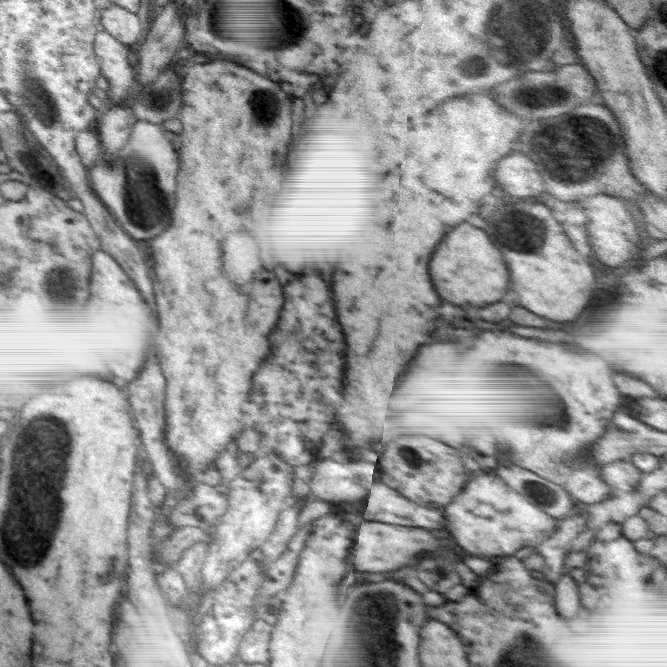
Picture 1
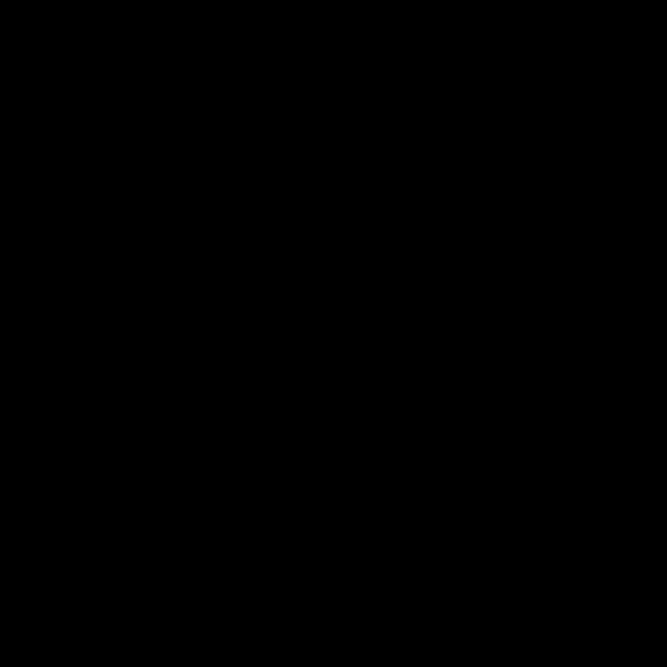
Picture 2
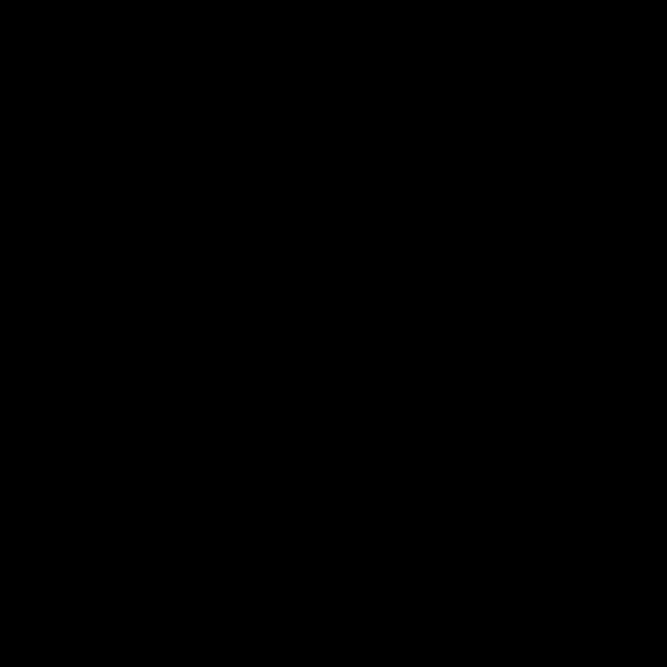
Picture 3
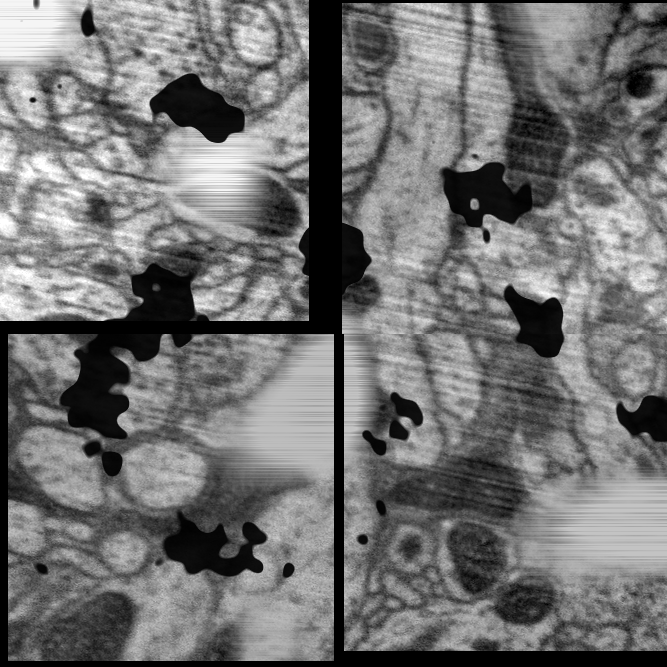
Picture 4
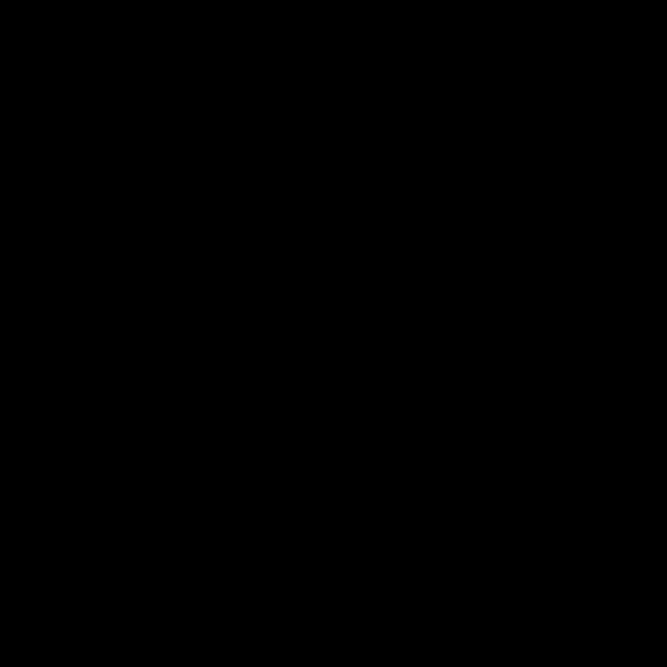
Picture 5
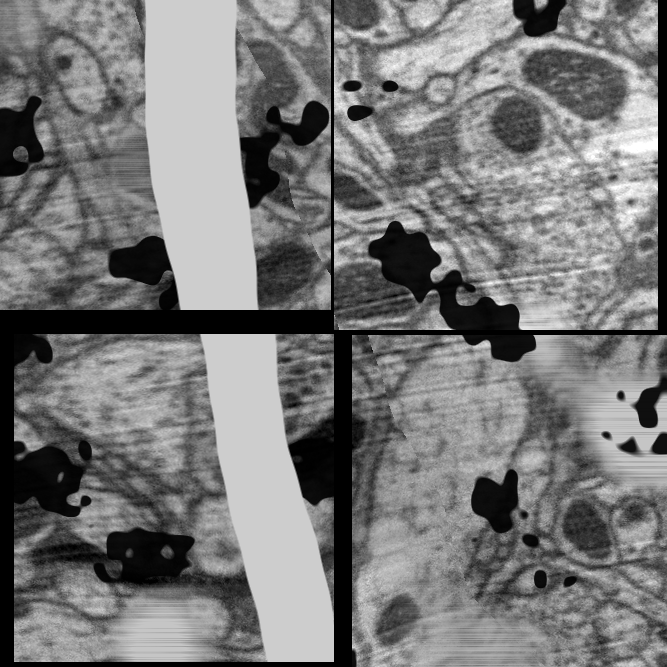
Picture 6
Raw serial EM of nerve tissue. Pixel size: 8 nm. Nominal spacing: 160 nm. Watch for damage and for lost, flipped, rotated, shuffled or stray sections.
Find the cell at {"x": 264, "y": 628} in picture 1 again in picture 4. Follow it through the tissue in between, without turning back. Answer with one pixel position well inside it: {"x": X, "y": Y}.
{"x": 264, "y": 88}

